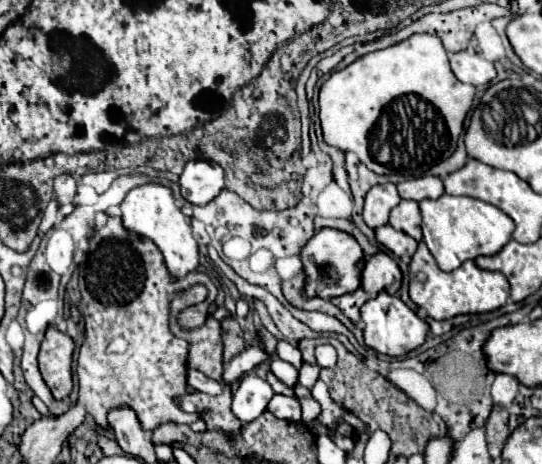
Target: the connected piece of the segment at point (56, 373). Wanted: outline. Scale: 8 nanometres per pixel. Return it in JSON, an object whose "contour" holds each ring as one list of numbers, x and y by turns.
{"contour":[[49,326,39,350,39,372,53,392,55,400,63,400,69,396,71,382,71,356,73,356,73,340,71,336,59,332,55,326]]}

